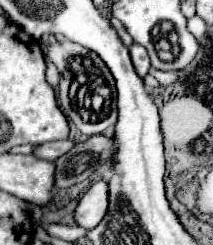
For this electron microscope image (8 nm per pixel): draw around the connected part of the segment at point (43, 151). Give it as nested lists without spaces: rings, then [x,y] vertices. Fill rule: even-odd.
[[[65,139],[65,141],[53,141],[53,143],[43,143],[35,149],[35,155],[39,159],[47,159],[47,161],[57,161],[61,155],[65,155],[71,147],[75,145],[75,141]]]

